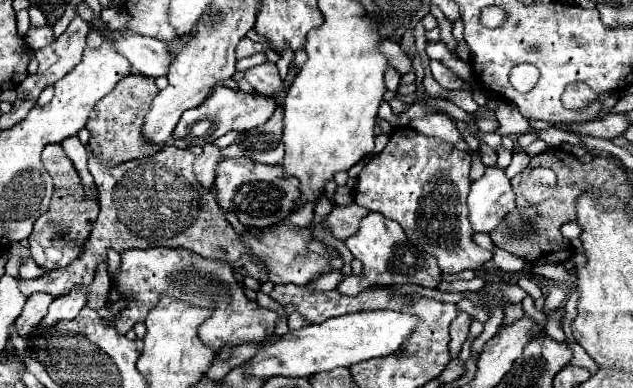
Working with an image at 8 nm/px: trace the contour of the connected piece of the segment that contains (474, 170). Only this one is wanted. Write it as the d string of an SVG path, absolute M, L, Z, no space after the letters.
M470 153L470 154L472 157L470 178L472 181L475 181L483 176L486 167L481 161L480 153Z

